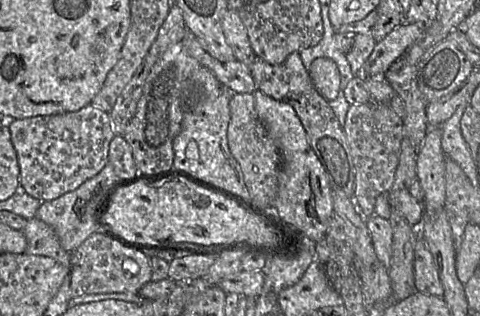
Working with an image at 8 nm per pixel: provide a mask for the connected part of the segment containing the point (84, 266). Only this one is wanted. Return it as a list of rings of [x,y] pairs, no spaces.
[[[99,229],[72,253],[70,270],[71,298],[86,294],[138,291],[152,281],[150,256],[146,251],[126,247],[103,234]]]

